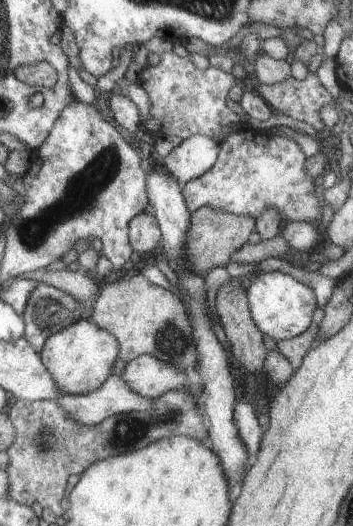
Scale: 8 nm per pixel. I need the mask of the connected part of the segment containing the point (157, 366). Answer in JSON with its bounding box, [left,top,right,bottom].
[120,354,188,400]

